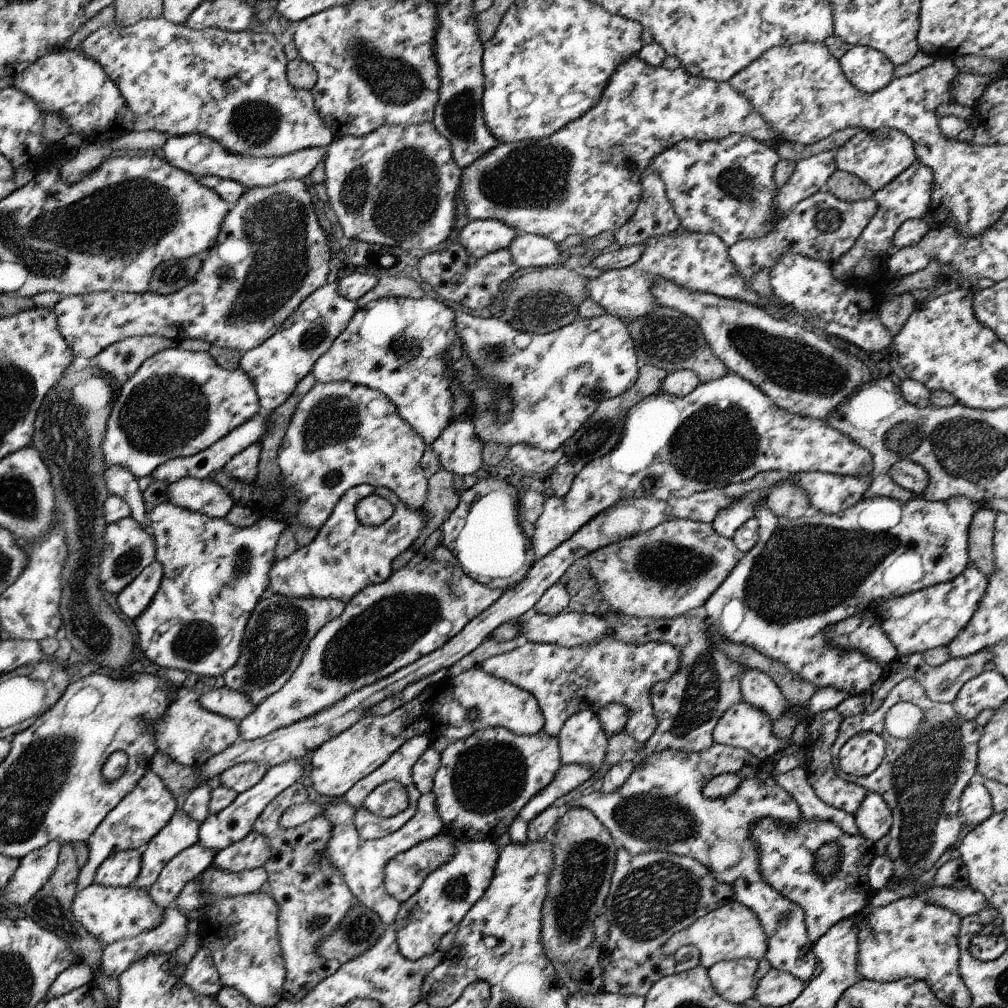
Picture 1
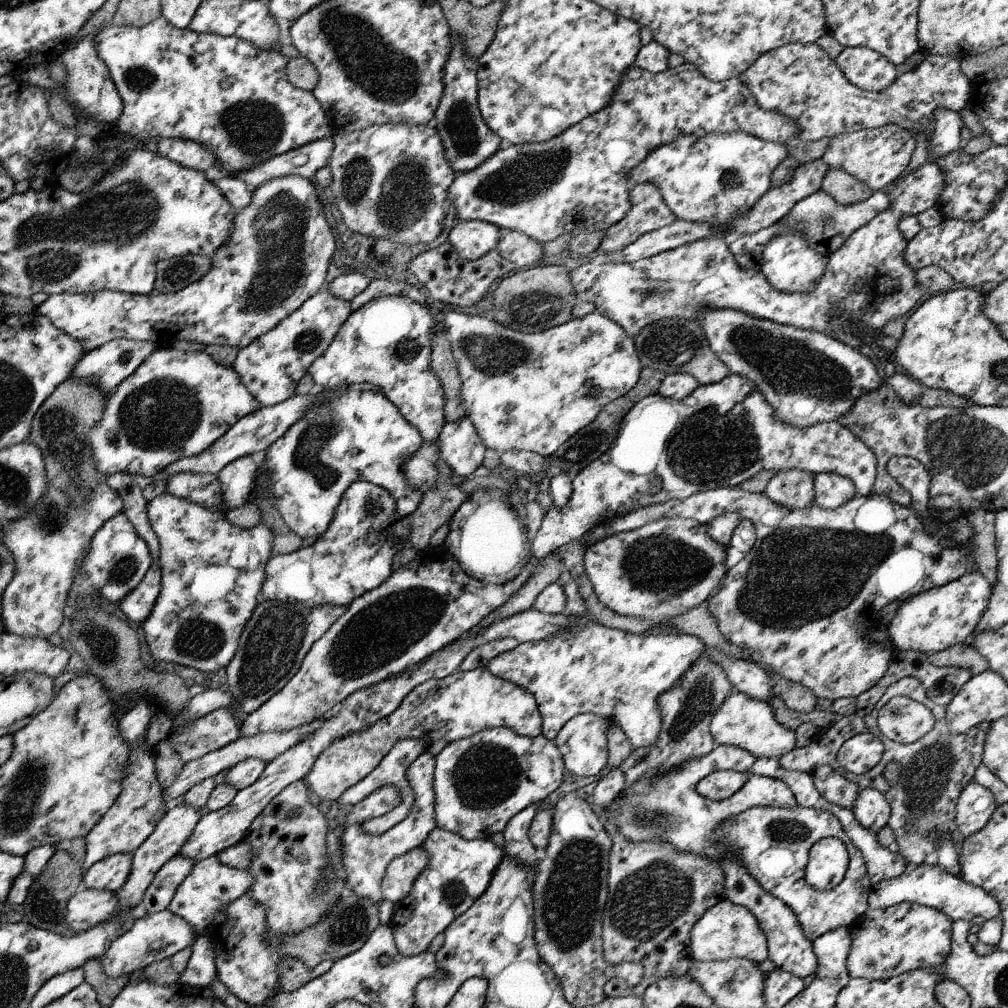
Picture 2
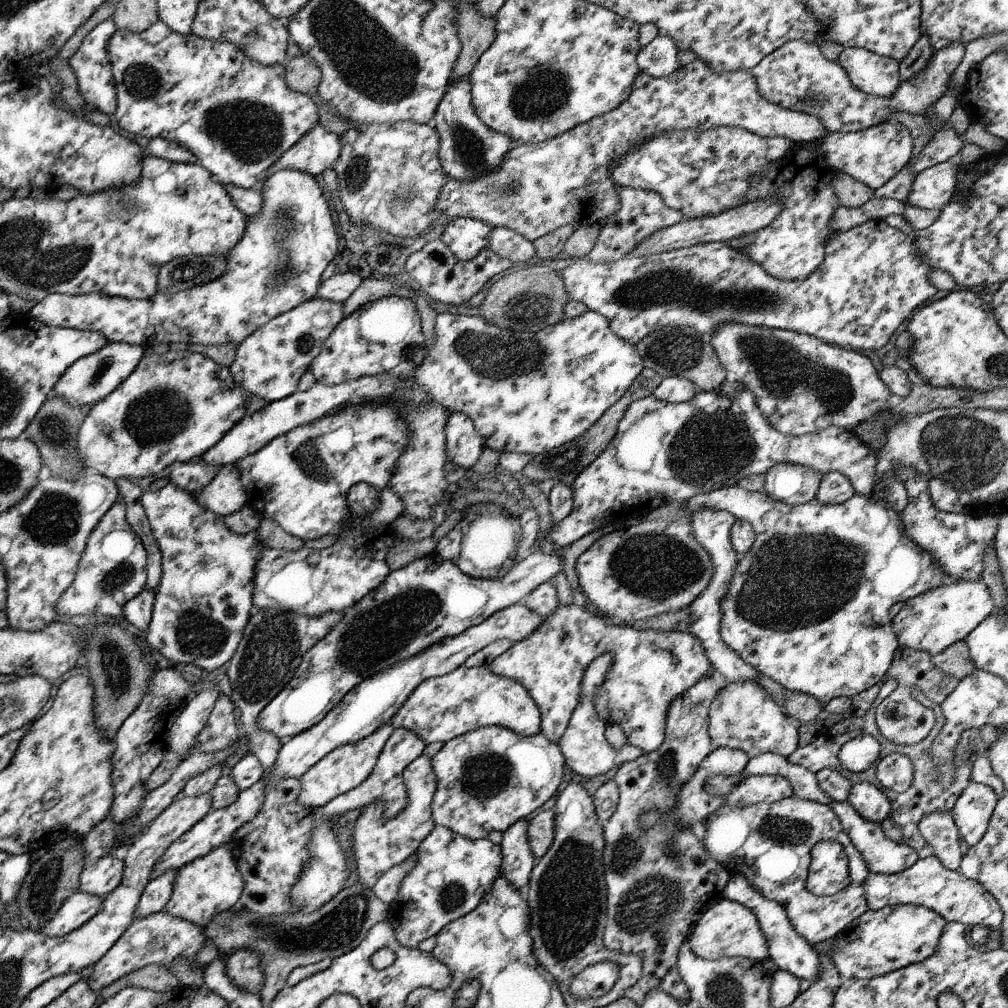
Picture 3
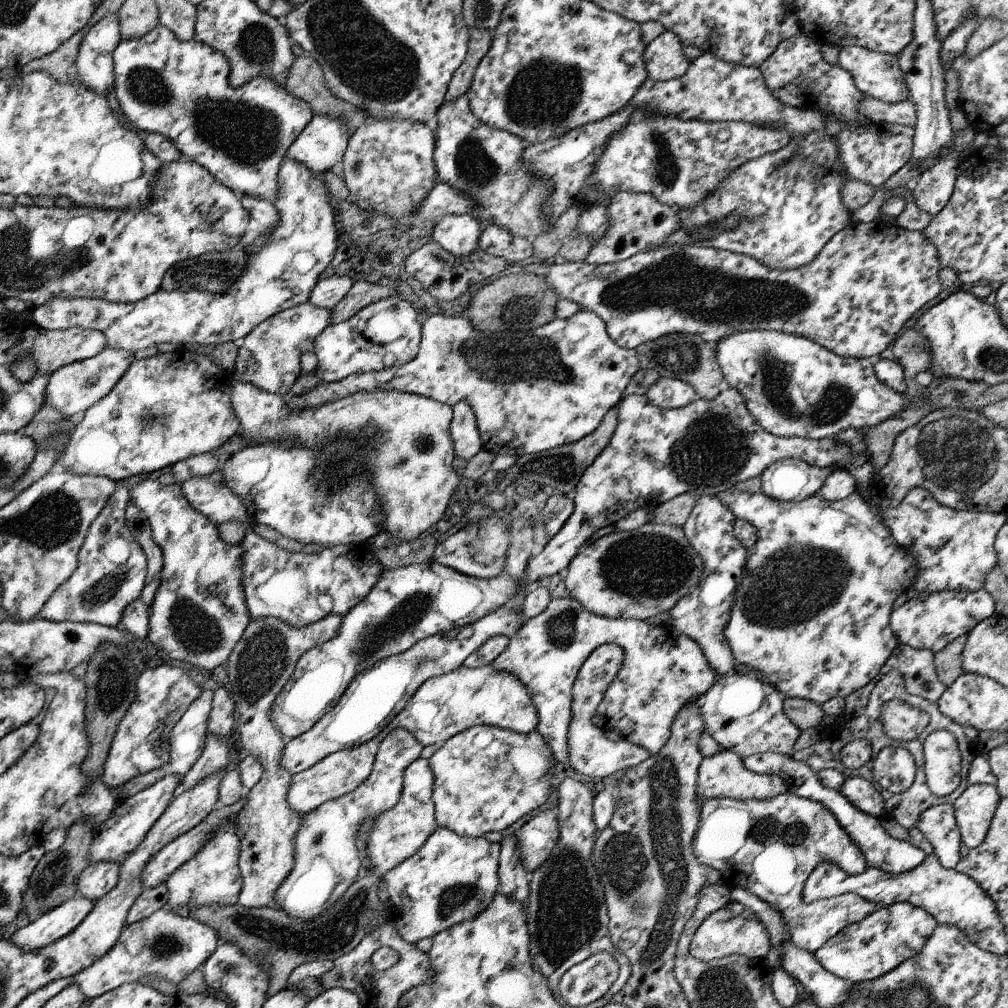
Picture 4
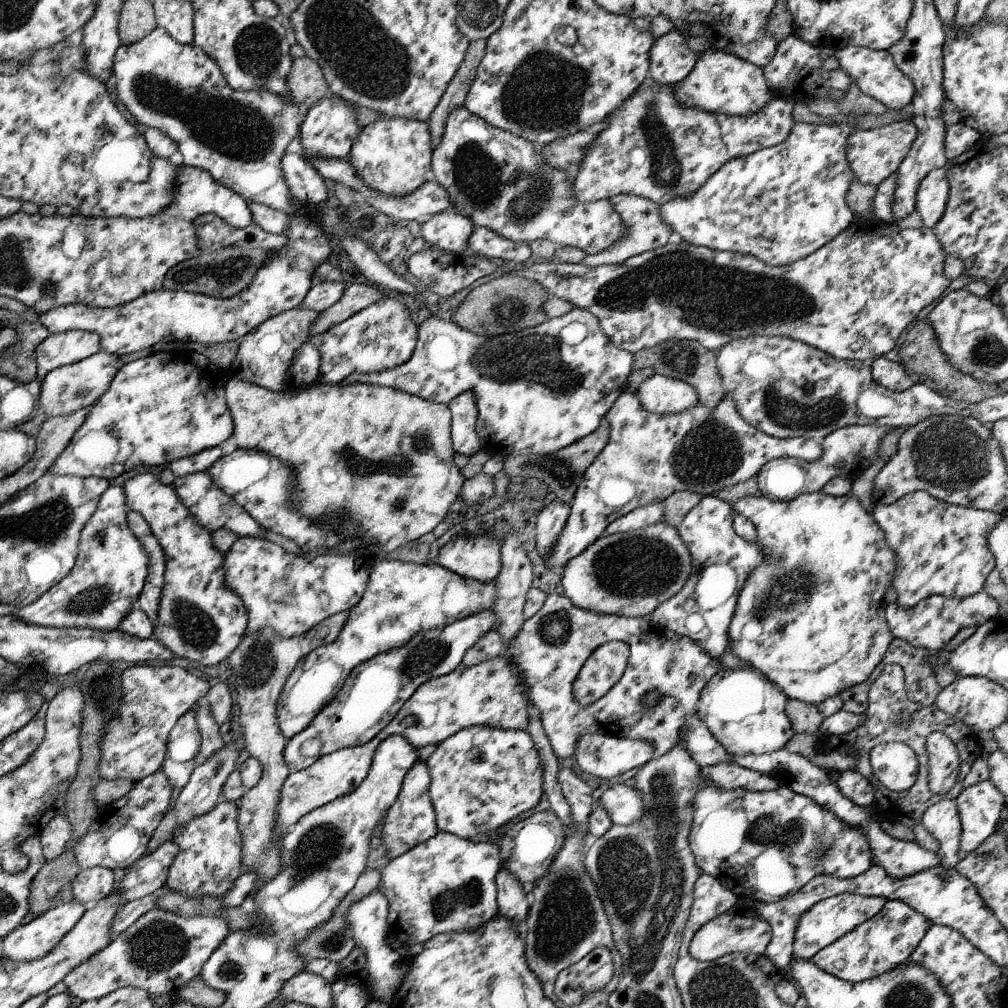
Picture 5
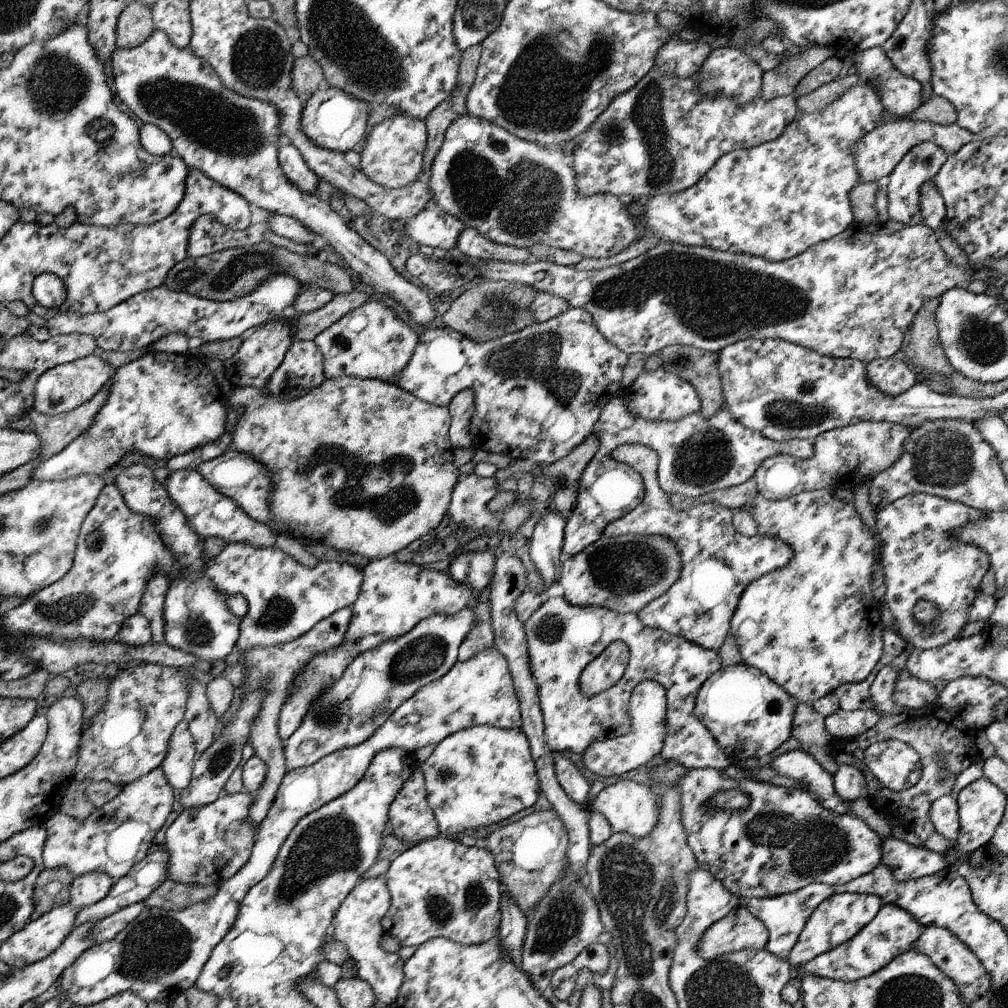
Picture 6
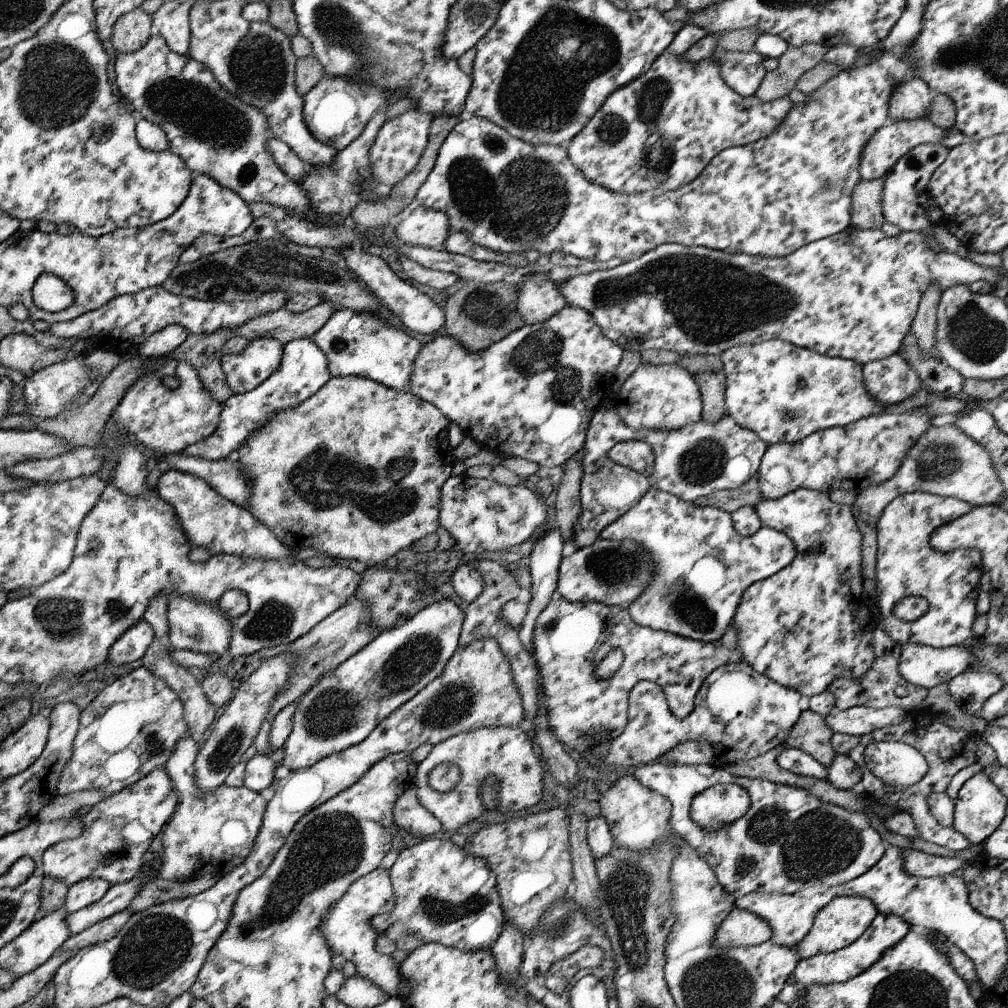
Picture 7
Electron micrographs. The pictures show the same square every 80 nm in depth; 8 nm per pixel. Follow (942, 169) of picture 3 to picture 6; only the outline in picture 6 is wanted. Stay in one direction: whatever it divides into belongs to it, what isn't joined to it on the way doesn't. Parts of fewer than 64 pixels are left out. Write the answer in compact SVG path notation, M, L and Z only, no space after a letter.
M934 179L928 180L928 182L924 183L922 187L920 187L919 192L919 209L921 214L921 226L911 226L907 227L902 230L898 231L892 231L886 228L886 225L882 222L874 223L874 224L864 224L861 222L858 222L854 220L852 224L848 228L844 229L844 232L840 232L840 234L837 234L836 236L833 236L832 238L829 238L828 240L825 240L824 242L818 243L817 245L811 246L807 251L804 251L803 253L800 253L799 255L793 256L792 258L789 258L785 261L780 262L772 262L769 260L766 260L762 257L757 257L754 255L750 255L748 253L731 253L730 251L719 251L710 247L692 247L691 245L683 245L680 243L672 243L672 242L660 242L655 247L652 247L648 252L645 252L644 254L641 254L641 256L637 256L635 259L627 260L626 263L622 263L621 265L615 266L615 267L606 267L600 270L591 270L591 271L584 271L581 269L577 269L573 266L566 266L566 265L557 265L553 262L553 260L549 260L549 258L544 259L543 261L533 260L529 262L524 263L503 263L502 261L495 261L495 262L480 262L477 260L472 260L471 265L473 267L476 267L479 272L477 273L477 276L483 277L484 280L488 281L499 281L499 280L505 280L510 281L512 280L515 282L521 282L522 284L532 285L536 292L547 292L553 295L556 295L557 297L563 298L566 300L566 302L569 304L570 307L580 307L585 308L595 319L595 323L599 327L599 331L603 333L605 337L609 341L611 341L612 344L615 344L619 349L623 350L625 353L635 353L635 352L642 352L642 354L653 354L659 351L662 351L663 348L666 348L667 346L672 345L682 345L682 346L689 346L689 347L696 347L702 350L705 350L709 353L719 353L723 348L726 348L728 345L734 344L738 341L743 341L746 339L758 339L763 341L764 339L782 339L809 349L812 349L813 351L819 352L822 356L829 356L829 357L836 357L839 359L858 359L861 360L863 363L869 363L871 360L874 359L881 359L881 358L890 358L892 356L898 356L900 355L900 346L902 346L902 338L904 338L904 334L908 332L908 326L911 326L913 324L913 320L915 319L915 316L917 315L917 312L927 303L930 302L933 298L938 298L938 296L942 296L947 290L950 290L951 288L960 286L960 283L962 281L967 280L967 282L970 282L970 278L973 276L974 271L971 270L972 266L968 266L968 268L960 268L956 267L951 261L947 260L946 253L943 251L943 248L940 246L939 240L937 239L936 230L938 230L939 226L942 224L942 221L945 217L945 202L943 201L942 193L939 191L939 188L937 187L937 184L935 183Z

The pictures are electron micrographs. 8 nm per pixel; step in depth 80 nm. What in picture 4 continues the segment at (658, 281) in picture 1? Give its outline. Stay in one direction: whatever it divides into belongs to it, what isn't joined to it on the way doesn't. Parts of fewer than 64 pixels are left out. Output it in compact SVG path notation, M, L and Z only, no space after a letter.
M764 329L747 330L720 339L715 347L725 385L740 392L749 414L765 431L776 436L809 439L832 437L846 429L860 430L877 425L901 413L908 404L905 394L897 393L877 379L873 359L846 358L803 336Z

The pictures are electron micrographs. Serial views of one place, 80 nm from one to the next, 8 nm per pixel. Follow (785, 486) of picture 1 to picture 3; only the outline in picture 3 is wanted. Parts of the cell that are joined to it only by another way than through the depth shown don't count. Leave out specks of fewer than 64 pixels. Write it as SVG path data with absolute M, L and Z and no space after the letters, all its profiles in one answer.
M780 463L765 473L763 491L774 500L801 505L815 498L822 475L805 466Z

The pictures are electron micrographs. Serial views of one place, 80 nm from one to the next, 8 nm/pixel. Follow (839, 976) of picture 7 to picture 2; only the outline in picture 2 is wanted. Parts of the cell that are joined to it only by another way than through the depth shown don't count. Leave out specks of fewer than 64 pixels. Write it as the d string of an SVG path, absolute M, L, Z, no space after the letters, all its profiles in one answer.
M901 902L885 909L868 906L849 926L849 975L852 979L886 980L918 969L940 967L951 951L953 922L941 910L918 903Z

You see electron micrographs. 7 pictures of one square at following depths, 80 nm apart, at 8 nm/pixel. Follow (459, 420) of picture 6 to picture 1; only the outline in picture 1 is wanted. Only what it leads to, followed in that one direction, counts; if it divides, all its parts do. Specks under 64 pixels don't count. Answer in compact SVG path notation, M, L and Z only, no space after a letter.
M464 420L451 423L442 435L430 445L438 455L442 468L453 475L480 474L483 470L483 448L480 448L478 433L473 421Z

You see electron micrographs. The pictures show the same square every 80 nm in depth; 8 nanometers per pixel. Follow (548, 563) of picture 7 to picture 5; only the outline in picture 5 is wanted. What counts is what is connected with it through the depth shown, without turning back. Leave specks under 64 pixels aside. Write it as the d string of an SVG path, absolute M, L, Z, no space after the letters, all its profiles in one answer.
M558 499L539 512L535 529L531 535L535 537L536 546L542 548L541 558L544 562L549 550L553 549L558 540L570 513L571 503L563 503Z

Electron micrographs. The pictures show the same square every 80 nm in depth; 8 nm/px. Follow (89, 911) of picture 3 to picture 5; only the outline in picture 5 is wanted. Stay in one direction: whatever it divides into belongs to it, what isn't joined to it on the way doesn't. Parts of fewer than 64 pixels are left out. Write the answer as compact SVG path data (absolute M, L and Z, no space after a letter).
M69 898L66 902L37 916L30 923L18 926L2 940L4 958L20 962L47 955L75 927L87 909L88 907L80 901Z

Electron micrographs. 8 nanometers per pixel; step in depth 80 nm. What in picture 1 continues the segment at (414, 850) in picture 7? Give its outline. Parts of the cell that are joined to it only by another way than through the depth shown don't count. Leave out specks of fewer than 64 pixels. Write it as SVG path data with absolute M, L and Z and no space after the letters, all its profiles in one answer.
M457 840L456 846L455 858L428 876L418 894L401 903L396 920L388 926L396 933L401 952L413 961L438 951L442 937L463 922L495 876L500 854L495 842Z

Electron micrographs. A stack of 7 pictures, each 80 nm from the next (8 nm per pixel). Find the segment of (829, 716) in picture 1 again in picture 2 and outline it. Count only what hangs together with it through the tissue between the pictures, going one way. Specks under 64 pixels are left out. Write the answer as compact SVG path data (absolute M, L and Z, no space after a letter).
M818 765L810 772L816 790L832 804L852 809L861 791L859 786L842 777L830 765Z

